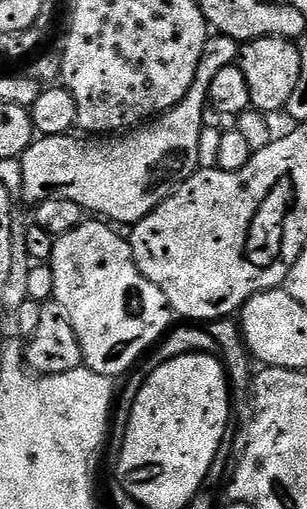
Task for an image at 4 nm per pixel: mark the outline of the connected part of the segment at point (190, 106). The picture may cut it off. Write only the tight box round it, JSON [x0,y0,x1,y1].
[19,36,240,227]

